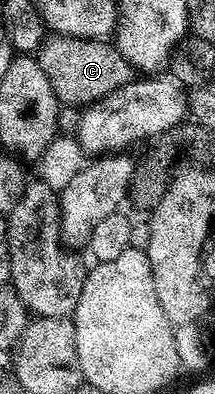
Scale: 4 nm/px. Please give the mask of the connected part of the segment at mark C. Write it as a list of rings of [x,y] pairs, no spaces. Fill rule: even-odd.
[[[46,37],[36,60],[43,72],[47,72],[47,80],[51,80],[51,88],[55,88],[57,101],[66,107],[88,108],[120,86],[126,86],[135,74],[133,67],[120,54],[116,45],[89,38]]]

